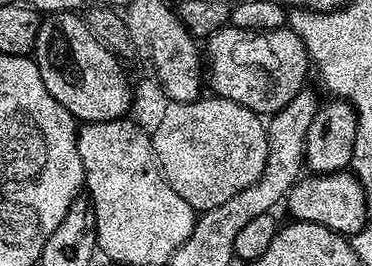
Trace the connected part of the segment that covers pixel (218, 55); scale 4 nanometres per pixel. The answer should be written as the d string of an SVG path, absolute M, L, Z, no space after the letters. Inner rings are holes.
M227 24L221 30L214 30L204 43L203 54L207 59L207 82L213 85L214 95L243 104L262 116L278 114L306 85L305 77L311 74L309 50L295 31L288 28L280 30L244 30Z

